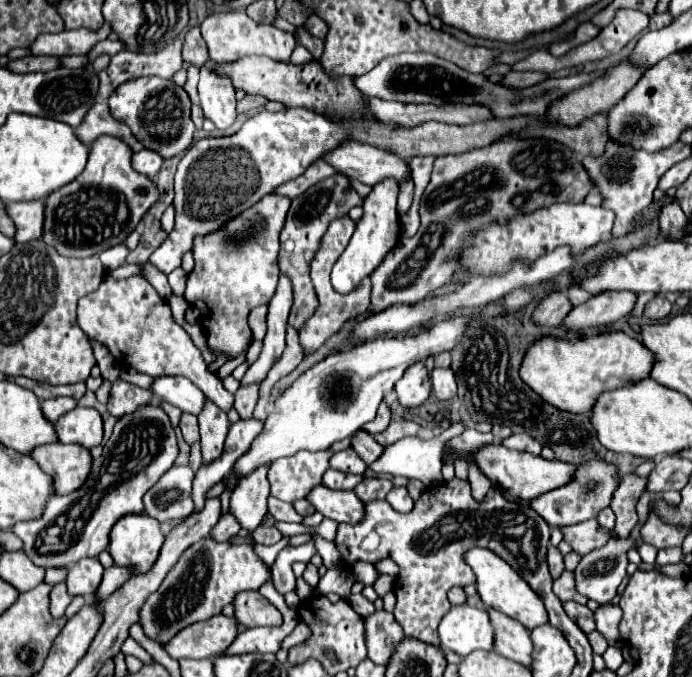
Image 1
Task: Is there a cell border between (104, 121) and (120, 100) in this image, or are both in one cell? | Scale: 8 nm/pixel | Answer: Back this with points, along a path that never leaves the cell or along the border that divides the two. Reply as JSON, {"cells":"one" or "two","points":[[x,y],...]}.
{"cells":"two","points":[[107,101],[112,111],[112,116],[116,120],[124,122],[126,126],[129,126],[132,129],[132,134],[135,134],[139,141]]}

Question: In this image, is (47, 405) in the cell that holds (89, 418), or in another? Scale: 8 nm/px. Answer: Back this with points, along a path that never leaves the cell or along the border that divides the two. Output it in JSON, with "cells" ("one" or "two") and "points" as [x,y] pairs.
{"cells":"two","points":[[55,423],[56,420],[60,418],[60,416],[67,414],[68,412],[70,412],[70,410],[76,408],[77,405]]}

